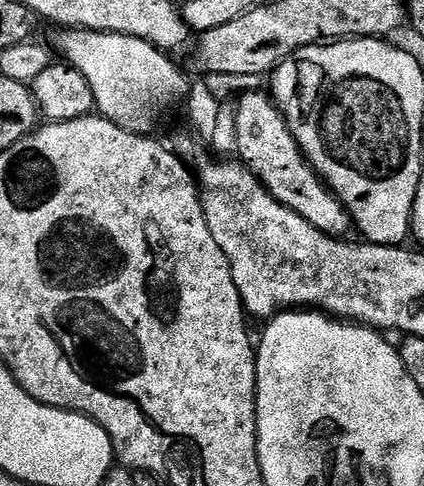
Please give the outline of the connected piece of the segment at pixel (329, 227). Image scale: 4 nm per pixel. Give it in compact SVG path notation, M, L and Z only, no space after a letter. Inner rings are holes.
M268 92L245 93L235 101L235 108L238 135L236 156L240 164L246 165L253 172L276 201L295 211L295 215L303 215L311 227L323 231L329 237L344 238L348 234L345 232L351 229L348 209L301 154L299 143L293 138L285 117L274 105L272 96Z

